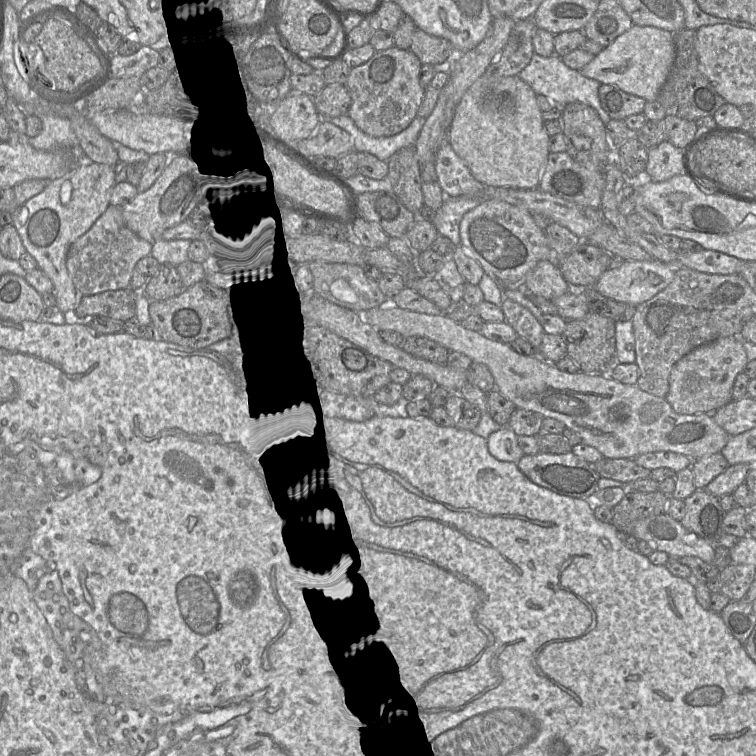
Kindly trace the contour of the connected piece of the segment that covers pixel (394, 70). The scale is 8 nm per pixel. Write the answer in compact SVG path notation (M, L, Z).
M395 46L375 51L367 62L350 69L345 84L351 98L347 115L373 137L393 136L406 129L417 116L425 94L419 81L421 65L415 54Z

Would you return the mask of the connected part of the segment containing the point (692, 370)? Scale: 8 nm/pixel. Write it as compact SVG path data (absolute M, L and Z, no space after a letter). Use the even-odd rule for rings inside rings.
M740 337L716 339L692 350L673 366L665 398L678 414L713 414L733 401L734 382L747 363L744 342Z

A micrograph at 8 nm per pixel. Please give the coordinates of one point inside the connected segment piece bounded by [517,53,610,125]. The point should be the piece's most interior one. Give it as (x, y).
(549, 76)

